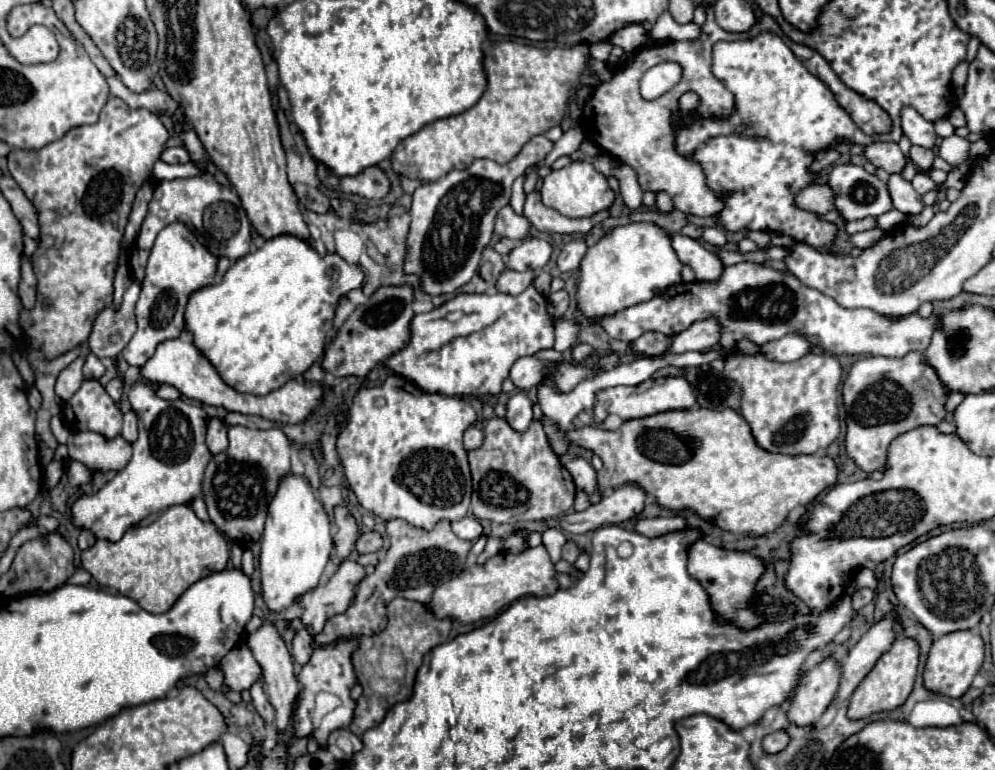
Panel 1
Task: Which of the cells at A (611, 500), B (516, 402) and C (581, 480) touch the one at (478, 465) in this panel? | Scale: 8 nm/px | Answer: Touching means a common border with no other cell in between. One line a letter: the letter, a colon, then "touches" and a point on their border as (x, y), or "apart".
A: touches (563, 514)
B: touches (514, 428)
C: touches (568, 471)

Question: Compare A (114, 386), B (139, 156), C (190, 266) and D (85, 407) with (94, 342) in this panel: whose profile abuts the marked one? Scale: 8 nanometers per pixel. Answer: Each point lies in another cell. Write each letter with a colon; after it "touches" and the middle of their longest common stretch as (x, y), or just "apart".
A: apart
B: touches (96, 316)
C: touches (135, 320)
D: apart

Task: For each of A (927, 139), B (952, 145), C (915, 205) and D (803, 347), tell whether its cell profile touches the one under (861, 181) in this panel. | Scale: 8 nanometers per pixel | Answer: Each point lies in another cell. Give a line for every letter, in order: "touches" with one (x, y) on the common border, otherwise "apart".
A: apart
B: apart
C: touches (888, 193)
D: apart

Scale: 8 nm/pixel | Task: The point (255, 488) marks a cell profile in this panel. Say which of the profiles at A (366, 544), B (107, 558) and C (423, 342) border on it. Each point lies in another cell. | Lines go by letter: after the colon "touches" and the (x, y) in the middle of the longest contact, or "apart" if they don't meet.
A: apart
B: touches (217, 529)
C: apart

